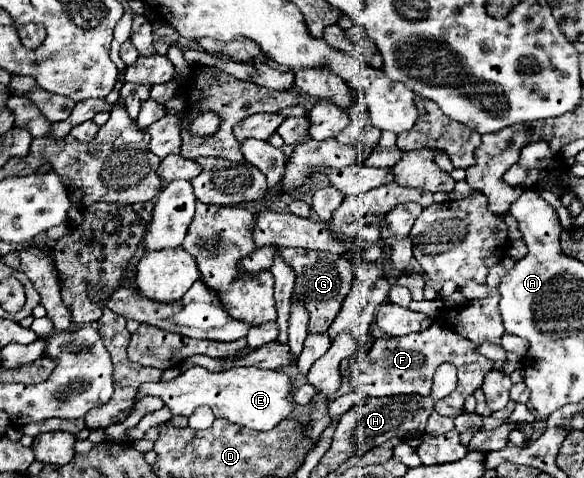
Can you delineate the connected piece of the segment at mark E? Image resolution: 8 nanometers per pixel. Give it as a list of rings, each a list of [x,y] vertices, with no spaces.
[[[192,367],[168,383],[164,381],[144,383],[136,395],[136,401],[142,395],[160,397],[164,405],[170,407],[172,415],[190,417],[194,409],[198,409],[200,405],[208,405],[216,417],[222,417],[226,421],[256,431],[274,429],[280,421],[284,421],[294,411],[290,377],[282,371],[266,371],[258,367],[232,367],[220,373],[212,373],[204,367]]]

